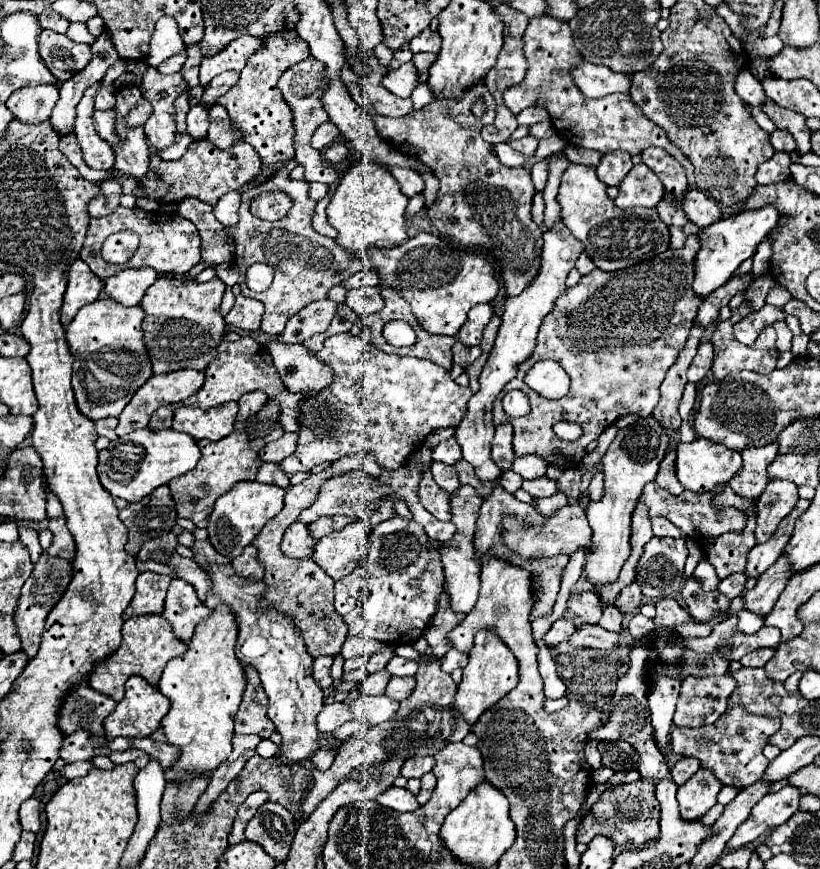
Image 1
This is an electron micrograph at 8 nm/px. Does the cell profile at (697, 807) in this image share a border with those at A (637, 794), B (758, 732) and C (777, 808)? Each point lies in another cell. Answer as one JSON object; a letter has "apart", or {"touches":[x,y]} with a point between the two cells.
{"A":"apart","B":{"touches":[713,773]},"C":"apart"}

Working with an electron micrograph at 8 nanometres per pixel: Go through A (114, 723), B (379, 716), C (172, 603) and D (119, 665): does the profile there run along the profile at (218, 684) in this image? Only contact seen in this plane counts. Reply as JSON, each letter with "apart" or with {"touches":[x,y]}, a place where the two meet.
{"A":{"touches":[168,700]},"B":"apart","C":{"touches":[199,625]},"D":{"touches":[169,660]}}

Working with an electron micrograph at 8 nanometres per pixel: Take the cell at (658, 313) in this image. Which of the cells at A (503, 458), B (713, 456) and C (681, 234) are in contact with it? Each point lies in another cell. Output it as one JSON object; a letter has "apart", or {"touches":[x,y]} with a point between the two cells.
{"A":{"touches":[512,435]},"B":"apart","C":{"touches":[681,246]}}

